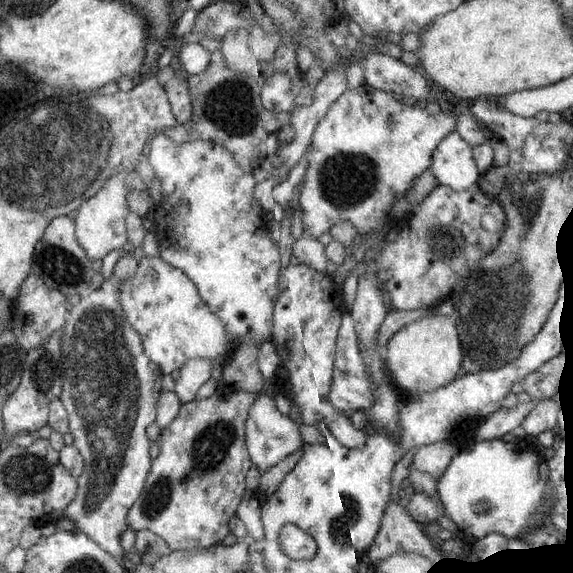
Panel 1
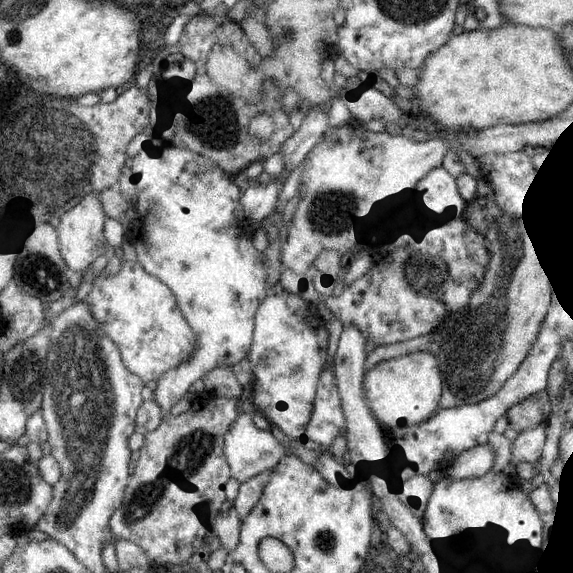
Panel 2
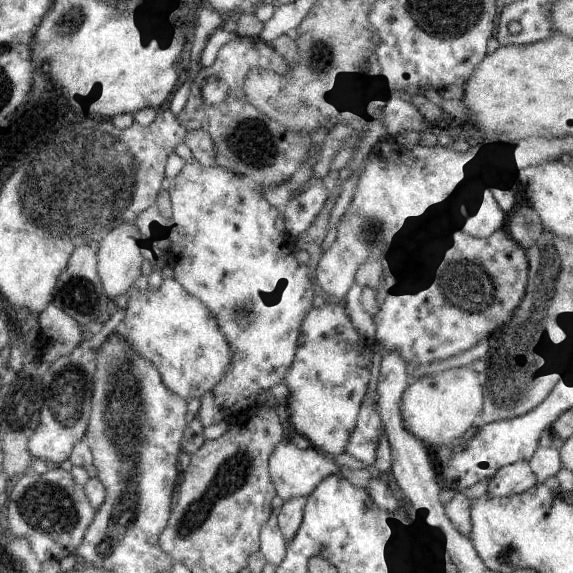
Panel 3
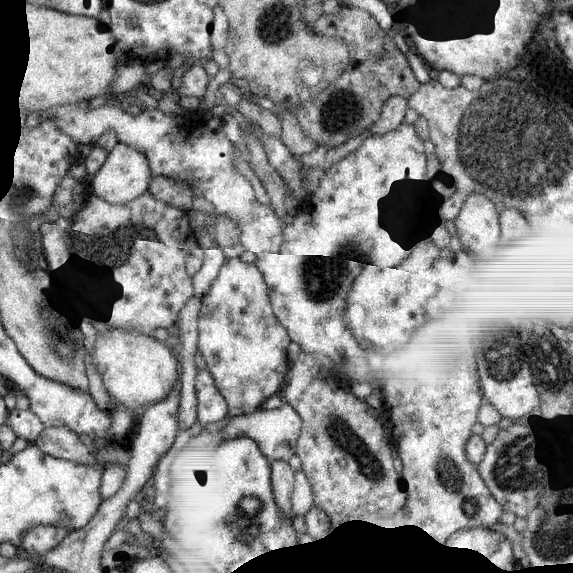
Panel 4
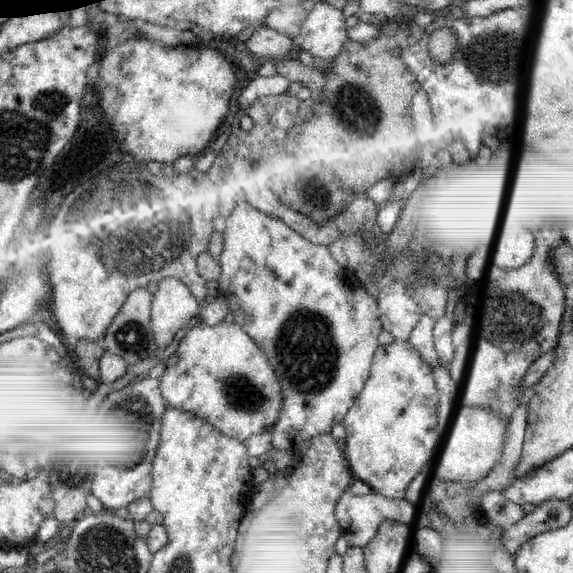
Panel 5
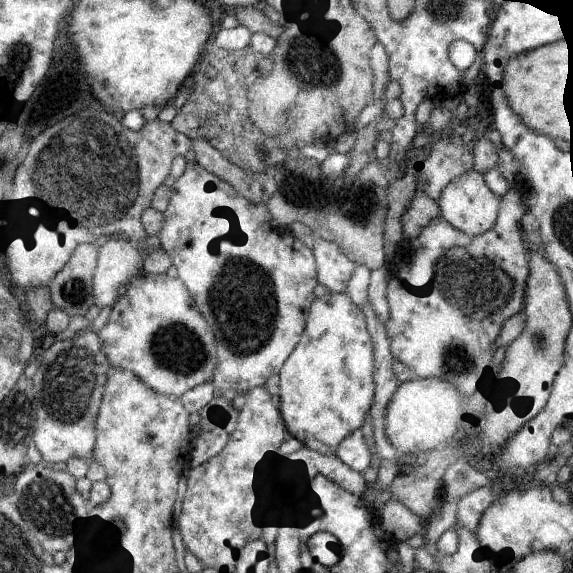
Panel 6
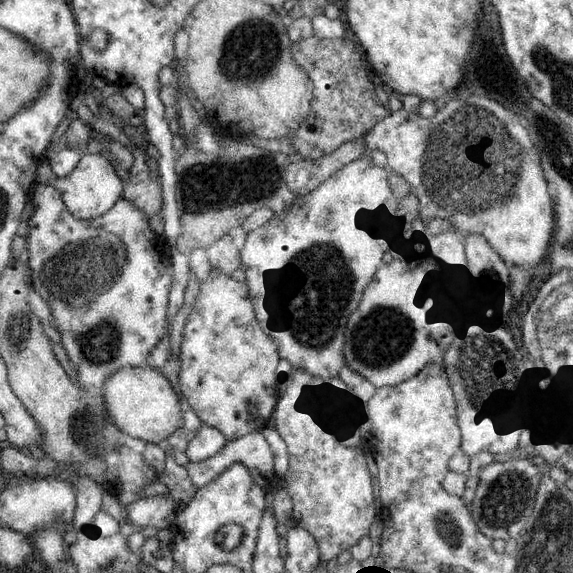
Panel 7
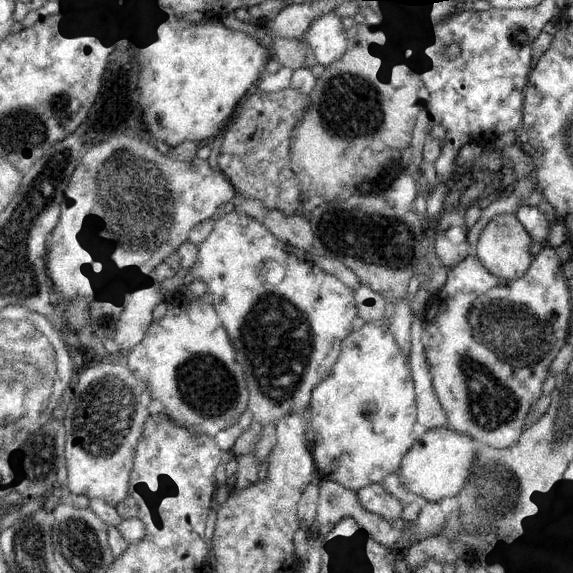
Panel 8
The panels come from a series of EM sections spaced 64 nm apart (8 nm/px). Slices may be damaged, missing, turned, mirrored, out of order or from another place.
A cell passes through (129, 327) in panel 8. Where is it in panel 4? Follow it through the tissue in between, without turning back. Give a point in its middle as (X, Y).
(477, 223)

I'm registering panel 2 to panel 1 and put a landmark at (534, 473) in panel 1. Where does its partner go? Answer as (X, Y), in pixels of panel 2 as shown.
(514, 508)

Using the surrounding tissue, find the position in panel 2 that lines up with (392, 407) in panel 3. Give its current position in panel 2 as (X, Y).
(350, 391)

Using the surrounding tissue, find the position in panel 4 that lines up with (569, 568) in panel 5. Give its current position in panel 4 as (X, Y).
(46, 496)

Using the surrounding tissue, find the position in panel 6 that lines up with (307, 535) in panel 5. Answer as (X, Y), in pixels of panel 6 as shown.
(244, 491)

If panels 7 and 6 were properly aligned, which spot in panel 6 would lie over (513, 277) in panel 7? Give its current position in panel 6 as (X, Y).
(45, 287)

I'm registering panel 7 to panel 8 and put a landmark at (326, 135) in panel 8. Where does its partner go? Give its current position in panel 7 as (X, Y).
(276, 82)

